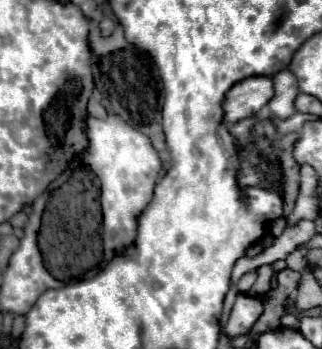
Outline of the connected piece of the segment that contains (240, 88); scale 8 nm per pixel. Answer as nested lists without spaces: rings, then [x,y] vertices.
[[[248,77],[234,85],[222,103],[224,121],[238,123],[246,117],[256,115],[272,97],[270,77]]]

